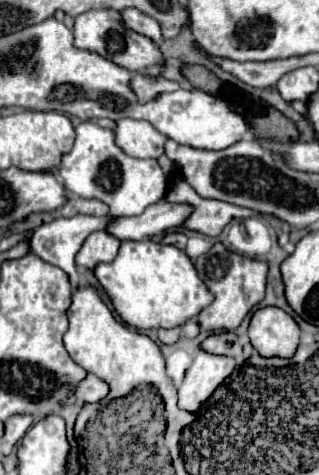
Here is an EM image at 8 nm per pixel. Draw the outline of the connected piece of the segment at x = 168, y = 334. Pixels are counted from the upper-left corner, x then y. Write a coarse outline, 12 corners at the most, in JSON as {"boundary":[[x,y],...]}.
{"boundary":[[161,328],[157,332],[163,344],[175,344],[181,328]]}

